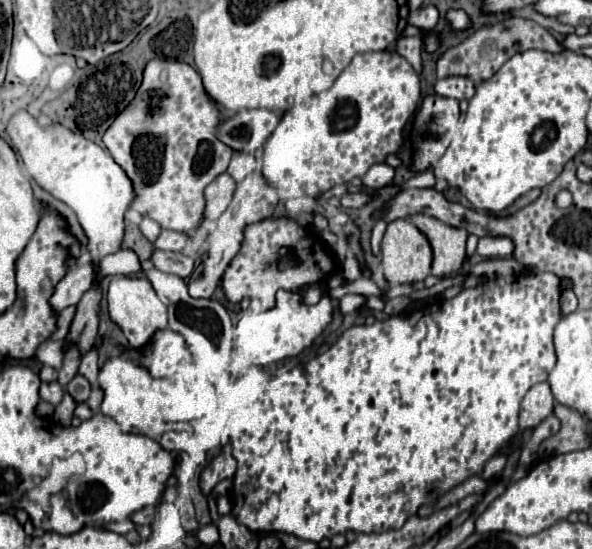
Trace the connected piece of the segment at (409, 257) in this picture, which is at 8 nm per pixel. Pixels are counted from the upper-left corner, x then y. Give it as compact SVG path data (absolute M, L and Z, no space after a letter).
M390 222L382 238L382 266L390 282L412 284L430 274L432 248L426 236L410 222Z

